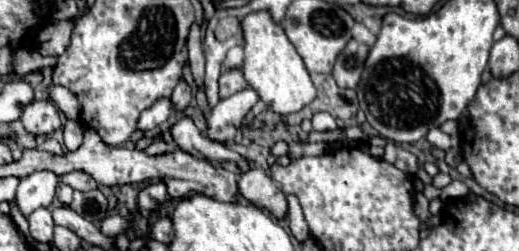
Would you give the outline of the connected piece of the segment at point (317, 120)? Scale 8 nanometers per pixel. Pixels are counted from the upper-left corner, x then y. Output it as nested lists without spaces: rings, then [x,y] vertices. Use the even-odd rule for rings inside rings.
[[[318,112],[312,116],[312,126],[318,132],[328,132],[328,130],[336,130],[338,124],[336,124],[336,118],[330,116],[328,112]]]

